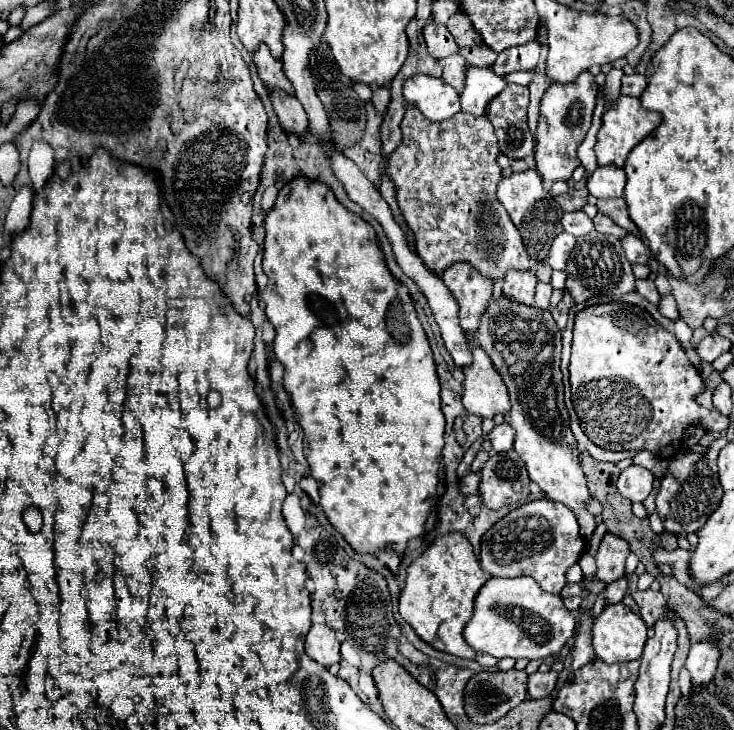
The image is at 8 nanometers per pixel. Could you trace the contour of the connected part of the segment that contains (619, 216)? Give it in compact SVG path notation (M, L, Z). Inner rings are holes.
M619 197L619 199L599 199L599 201L597 201L597 209L599 209L601 213L605 213L607 217L611 217L617 225L621 225L623 229L627 229L629 233L639 235L639 229L637 229L635 223L629 219L627 205L625 205L625 199L623 199L623 197Z

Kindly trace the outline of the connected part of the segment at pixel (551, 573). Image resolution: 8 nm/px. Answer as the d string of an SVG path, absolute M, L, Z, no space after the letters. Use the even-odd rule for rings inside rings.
M537 499L525 503L505 517L501 517L481 541L481 567L493 577L533 577L541 589L559 595L567 585L567 569L585 553L585 539L579 533L579 523L567 505L559 505L551 499Z

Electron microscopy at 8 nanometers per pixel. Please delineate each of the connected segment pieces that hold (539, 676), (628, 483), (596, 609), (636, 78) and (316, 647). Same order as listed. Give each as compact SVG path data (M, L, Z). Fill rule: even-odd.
M549 671L549 673L533 673L527 677L527 695L531 699L543 699L549 697L553 693L557 685L557 673Z
M631 465L625 471L621 471L619 479L617 479L617 489L623 497L627 497L629 501L645 501L653 489L653 479L655 475L649 469Z
M621 577L619 581L615 581L615 583L609 583L609 587L601 593L601 595L597 595L597 599L595 599L595 605L593 605L593 609L591 609L591 613L593 613L593 617L597 617L601 611L603 611L603 605L609 601L609 603L619 603L623 597L625 597L625 589L627 589L627 577Z
M641 73L623 75L623 79L621 79L621 95L641 97L643 89L647 89L647 77L645 75L641 75Z
M315 623L305 639L305 653L325 667L339 663L339 647L341 643L337 641L335 631L323 623Z

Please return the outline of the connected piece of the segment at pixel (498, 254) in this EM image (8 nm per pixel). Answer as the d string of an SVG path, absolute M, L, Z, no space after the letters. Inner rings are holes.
M407 105L401 131L403 141L389 155L387 173L395 183L397 203L415 233L417 251L425 265L443 273L449 265L467 261L495 281L505 277L509 269L531 269L527 247L495 197L501 167L497 165L499 145L491 121L459 111L447 121L431 123L415 105Z

